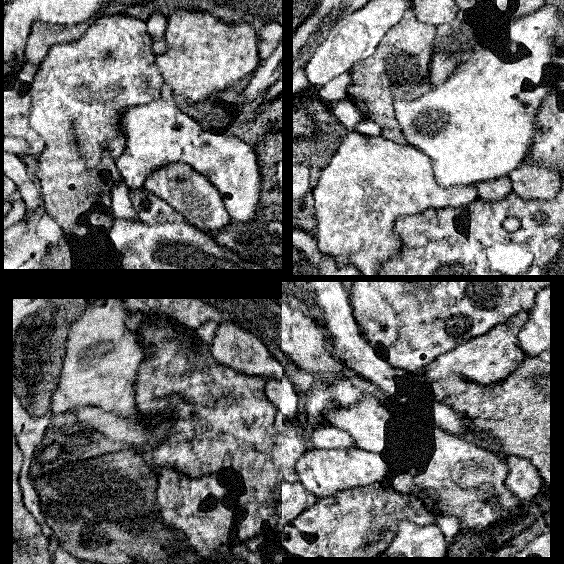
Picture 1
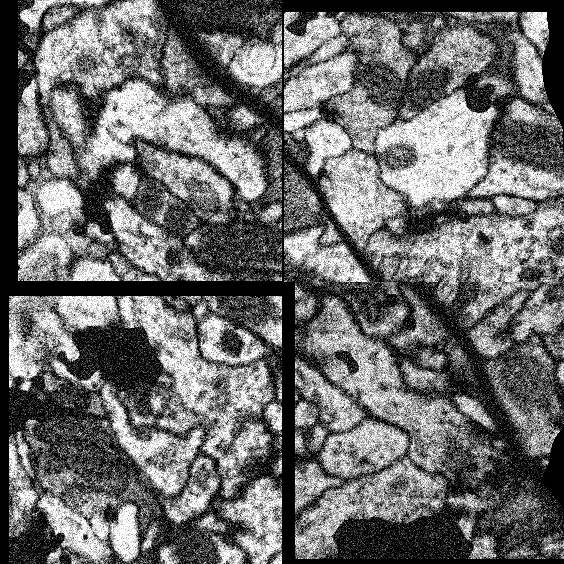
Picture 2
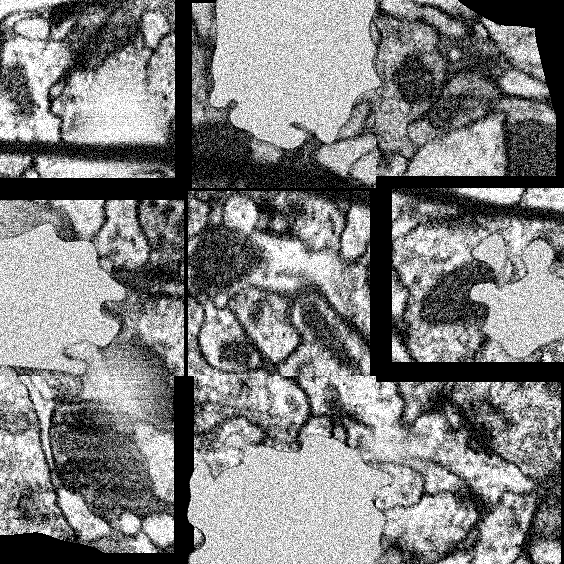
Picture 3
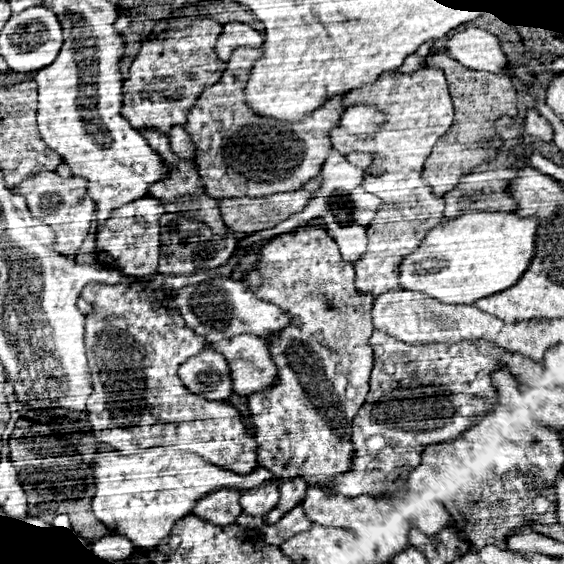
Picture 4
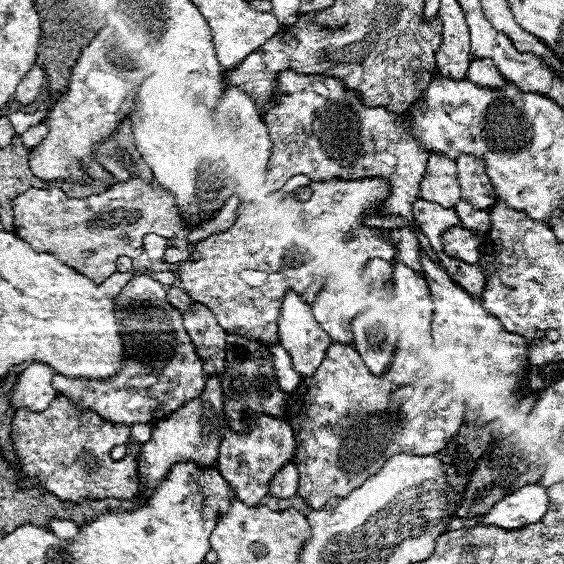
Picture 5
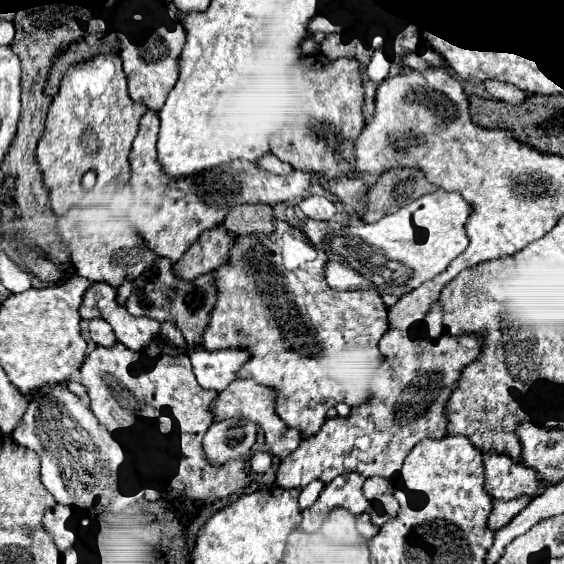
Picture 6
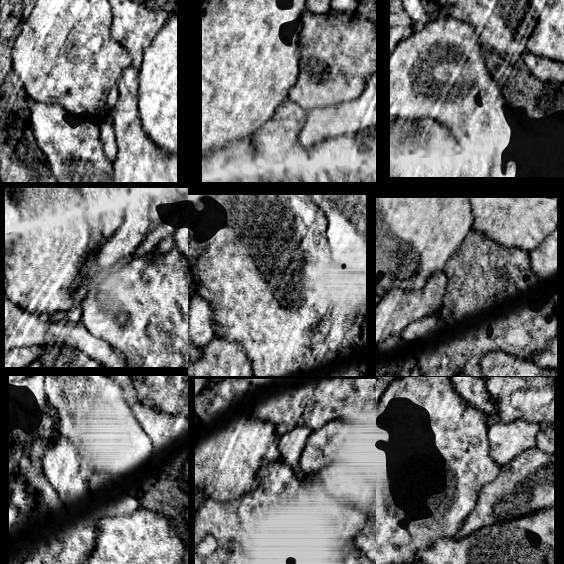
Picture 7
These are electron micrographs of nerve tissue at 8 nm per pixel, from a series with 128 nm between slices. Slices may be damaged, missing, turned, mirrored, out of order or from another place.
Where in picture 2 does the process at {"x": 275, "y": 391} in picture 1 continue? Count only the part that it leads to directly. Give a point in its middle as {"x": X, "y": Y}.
{"x": 341, "y": 414}

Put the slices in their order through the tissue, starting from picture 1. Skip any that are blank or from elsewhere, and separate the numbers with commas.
1, 2, 3, 4, 5, 6, 7

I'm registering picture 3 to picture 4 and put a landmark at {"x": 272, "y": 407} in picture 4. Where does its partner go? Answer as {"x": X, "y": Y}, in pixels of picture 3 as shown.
{"x": 289, "y": 366}

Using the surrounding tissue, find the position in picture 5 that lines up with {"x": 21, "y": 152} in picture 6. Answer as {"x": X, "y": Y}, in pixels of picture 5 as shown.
{"x": 57, "y": 533}

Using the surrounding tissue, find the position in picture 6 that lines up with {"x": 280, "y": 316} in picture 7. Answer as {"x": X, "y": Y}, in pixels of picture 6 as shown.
{"x": 279, "y": 354}

